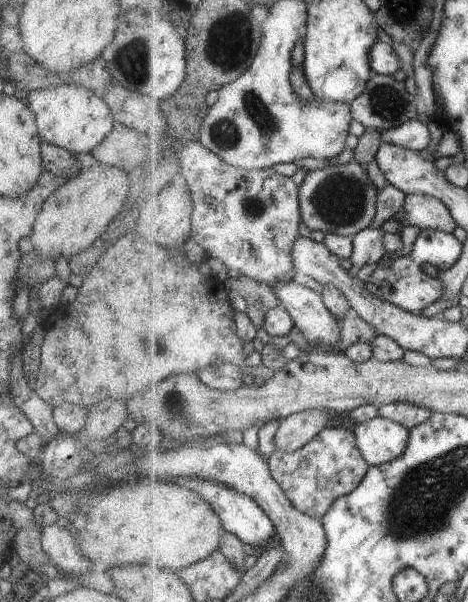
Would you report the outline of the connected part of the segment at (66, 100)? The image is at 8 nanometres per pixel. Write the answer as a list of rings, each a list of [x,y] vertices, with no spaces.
[[[61,84],[30,91],[28,101],[29,109],[35,113],[41,139],[65,148],[74,155],[90,153],[116,124],[107,102],[94,91],[77,84]]]

